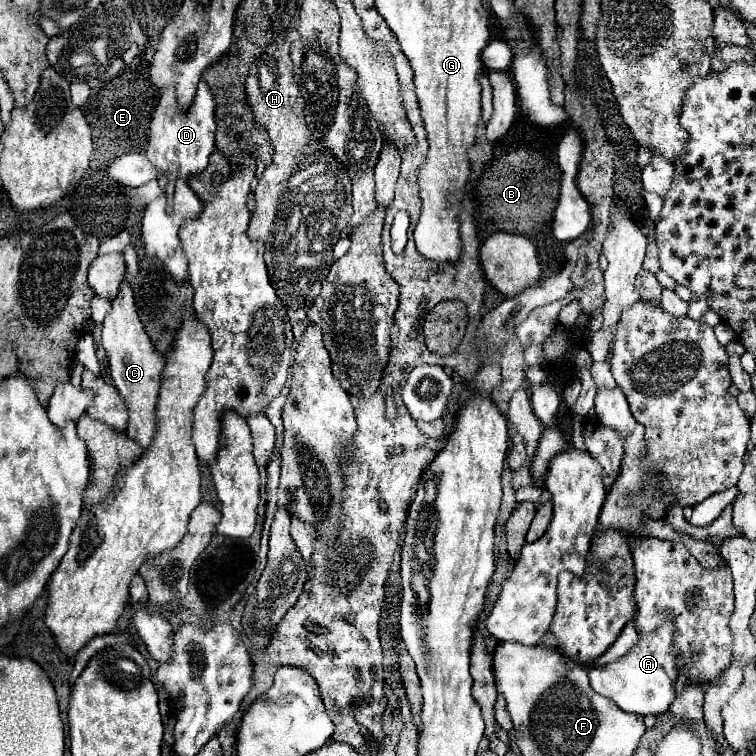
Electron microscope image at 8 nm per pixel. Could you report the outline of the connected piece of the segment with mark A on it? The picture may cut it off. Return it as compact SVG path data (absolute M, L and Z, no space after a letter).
M668 619L652 635L640 635L640 643L628 657L614 661L606 667L590 667L590 685L596 693L612 699L620 709L638 715L662 715L674 701L676 651L672 649L672 621Z

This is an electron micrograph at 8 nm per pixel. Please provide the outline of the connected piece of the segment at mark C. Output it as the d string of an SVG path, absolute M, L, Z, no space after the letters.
M124 279L120 283L120 291L116 299L112 299L112 309L104 317L102 323L102 347L108 353L110 361L110 375L114 381L114 387L118 389L120 397L126 403L126 409L130 413L128 421L128 431L126 435L142 445L142 449L148 449L154 433L156 433L156 401L158 401L158 391L162 383L162 369L164 369L164 359L154 351L152 343L148 341L148 335L142 327L142 321L136 311L134 303L134 291L130 283Z

